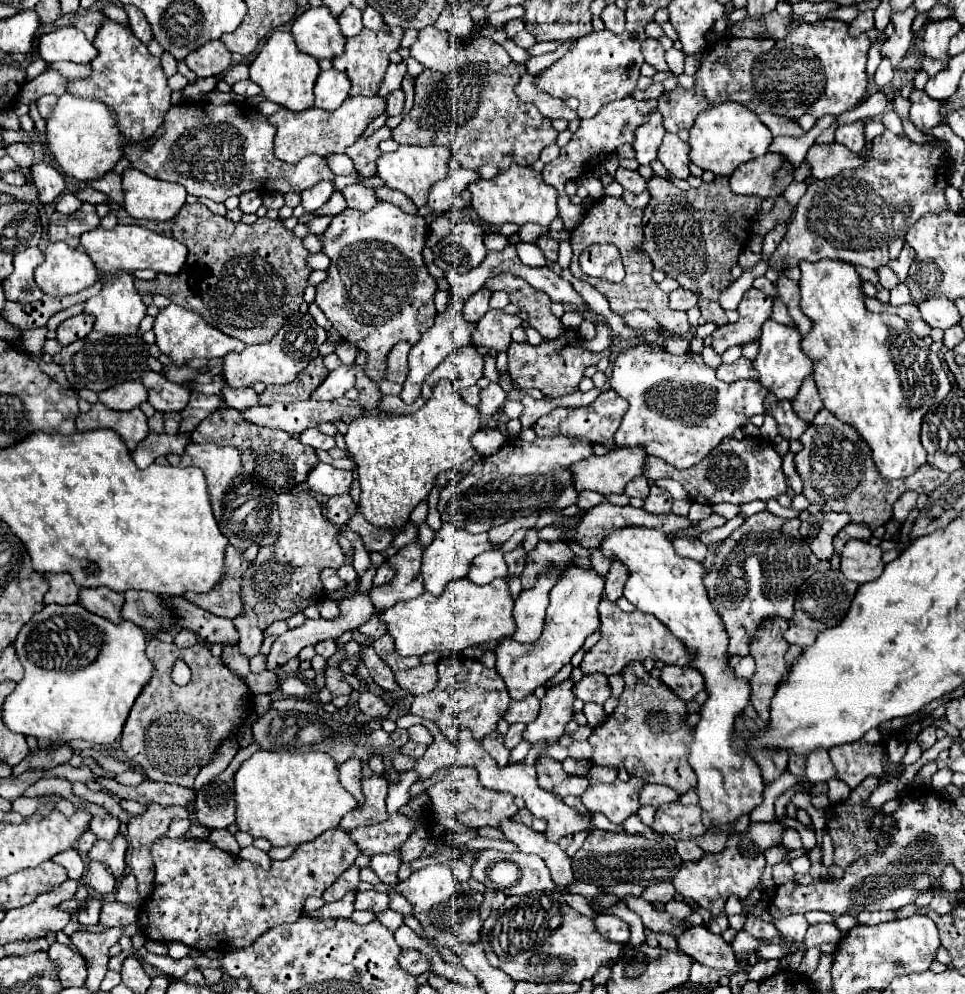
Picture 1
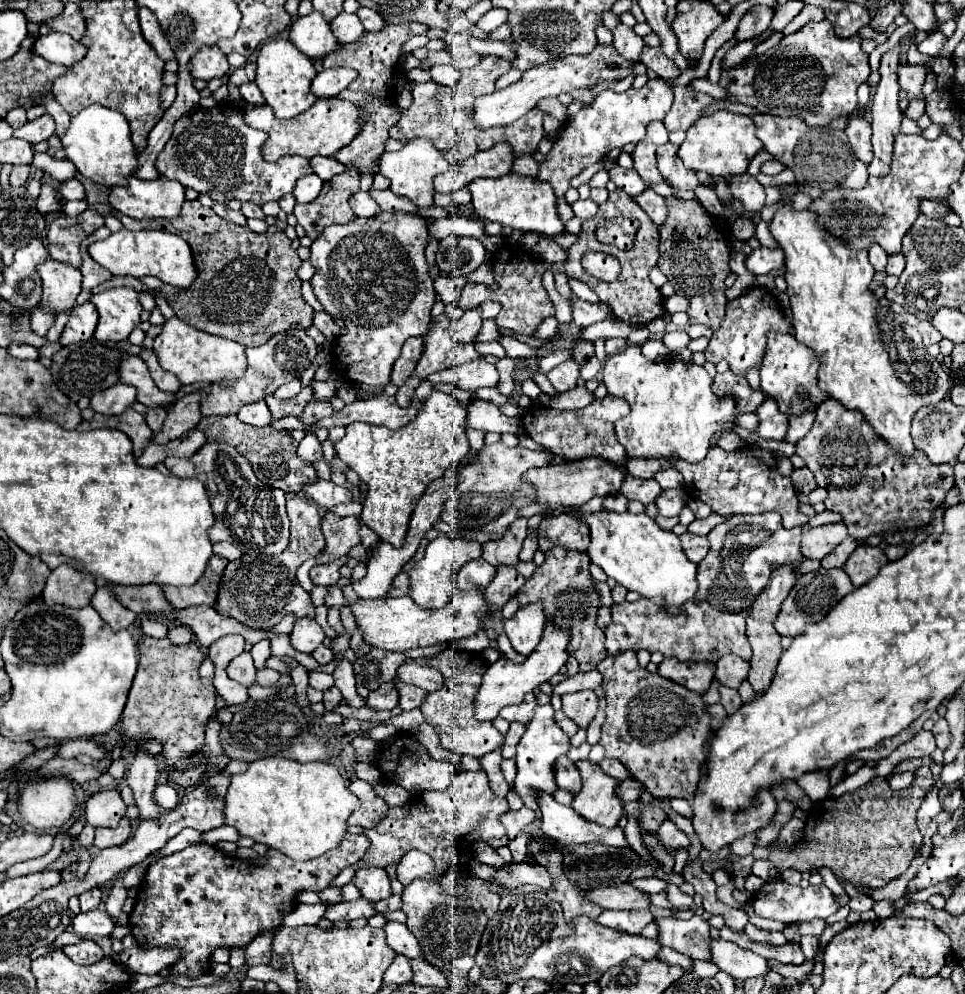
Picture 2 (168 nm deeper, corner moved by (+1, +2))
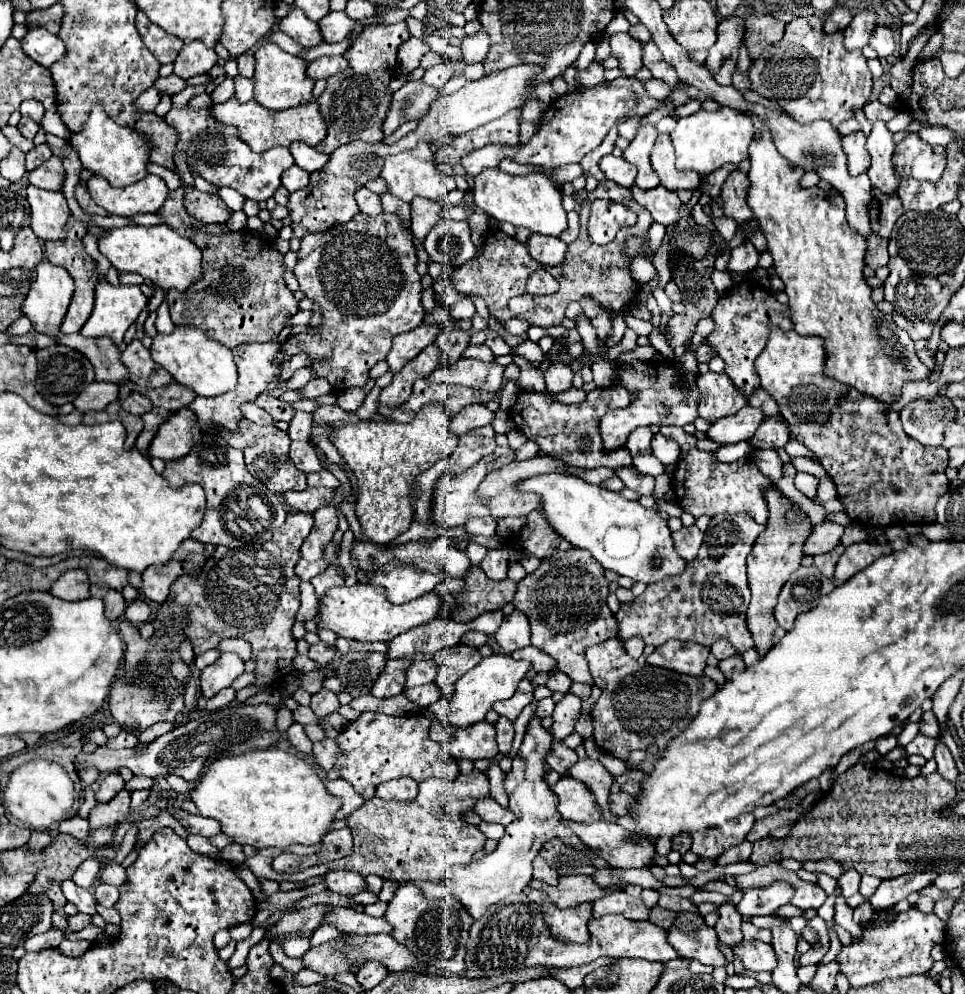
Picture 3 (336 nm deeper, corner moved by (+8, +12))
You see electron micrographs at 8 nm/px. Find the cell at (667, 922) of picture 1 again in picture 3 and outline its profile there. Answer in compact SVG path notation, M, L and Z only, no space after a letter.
M683 911L675 919L667 939L677 949L677 953L685 959L697 959L703 965L711 965L711 967L727 965L727 959L719 949L715 931L705 927L703 917L697 913Z

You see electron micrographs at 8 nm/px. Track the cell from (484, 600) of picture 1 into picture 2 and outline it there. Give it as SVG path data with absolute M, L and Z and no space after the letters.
M472 587L470 591L456 589L452 599L442 609L424 609L412 597L406 595L396 599L392 597L370 599L370 601L358 599L352 605L352 613L356 617L358 627L364 631L364 641L386 651L424 649L432 645L446 645L450 641L460 641L482 631L486 623L492 619L482 587Z

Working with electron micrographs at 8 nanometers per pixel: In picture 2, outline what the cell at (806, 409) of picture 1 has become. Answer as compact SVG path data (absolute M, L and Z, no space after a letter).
M808 409L806 413L800 413L800 415L790 415L790 429L788 429L788 435L786 435L786 441L790 443L798 443L798 439L802 439L812 423L814 423L814 409Z

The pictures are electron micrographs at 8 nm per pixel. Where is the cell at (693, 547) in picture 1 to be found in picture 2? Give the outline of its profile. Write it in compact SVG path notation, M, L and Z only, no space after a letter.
M686 531L684 535L680 535L680 543L682 543L686 557L692 563L700 563L704 559L704 555L708 553L708 539L706 537L700 537L700 535Z

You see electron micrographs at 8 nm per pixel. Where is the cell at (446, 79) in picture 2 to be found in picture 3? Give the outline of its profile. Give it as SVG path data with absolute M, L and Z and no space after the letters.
M449 61L441 63L441 65L435 65L431 69L425 71L425 77L423 81L427 81L427 85L431 87L437 87L437 89L443 89L443 85L453 77L453 65Z

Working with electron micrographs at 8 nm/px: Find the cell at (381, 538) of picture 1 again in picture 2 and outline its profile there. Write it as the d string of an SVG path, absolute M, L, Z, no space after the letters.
M326 513L322 519L322 531L326 537L326 549L320 555L324 563L326 557L340 557L348 555L352 547L360 543L360 521L358 517L336 517Z

